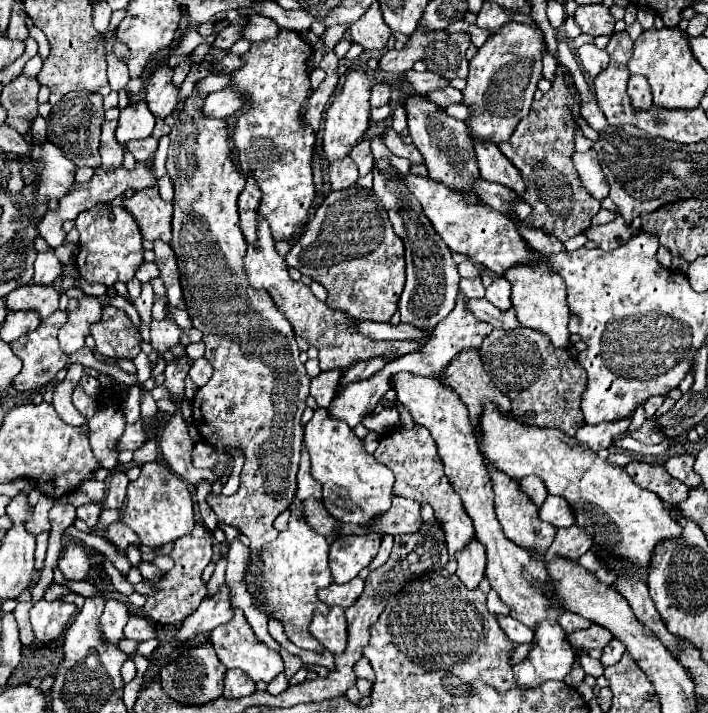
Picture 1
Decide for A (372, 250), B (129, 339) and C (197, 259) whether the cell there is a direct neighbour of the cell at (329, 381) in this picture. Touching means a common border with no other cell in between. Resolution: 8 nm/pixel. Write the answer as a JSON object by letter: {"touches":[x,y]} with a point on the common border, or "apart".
{"A":"apart","B":"apart","C":{"touches":[309,386]}}

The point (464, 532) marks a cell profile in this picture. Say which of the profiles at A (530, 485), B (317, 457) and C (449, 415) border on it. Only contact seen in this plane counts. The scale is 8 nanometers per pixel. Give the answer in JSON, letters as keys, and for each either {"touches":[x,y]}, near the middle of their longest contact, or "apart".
{"A":"apart","B":{"touches":[389,468]},"C":{"touches":[448,478]}}

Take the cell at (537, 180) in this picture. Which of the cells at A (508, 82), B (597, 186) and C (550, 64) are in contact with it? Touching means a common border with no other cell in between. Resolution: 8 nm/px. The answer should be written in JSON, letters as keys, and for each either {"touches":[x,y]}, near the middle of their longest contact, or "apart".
{"A":{"touches":[516,125]},"B":{"touches":[580,179]},"C":{"touches":[554,73]}}

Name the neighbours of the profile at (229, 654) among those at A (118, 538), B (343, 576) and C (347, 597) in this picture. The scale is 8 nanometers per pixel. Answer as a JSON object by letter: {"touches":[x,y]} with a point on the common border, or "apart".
{"A":"apart","B":"apart","C":"apart"}

